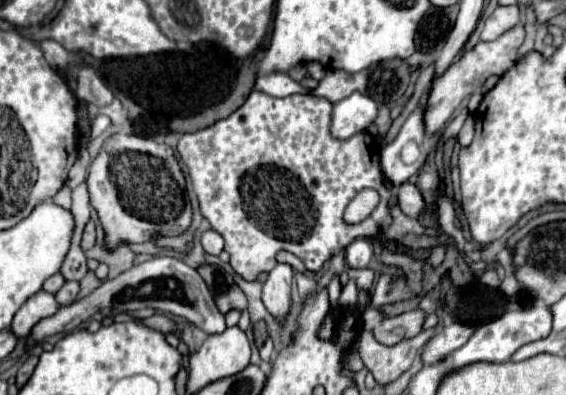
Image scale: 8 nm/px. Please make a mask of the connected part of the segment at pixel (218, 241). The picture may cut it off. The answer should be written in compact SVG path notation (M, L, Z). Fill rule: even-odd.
M208 230L208 232L202 234L202 248L204 248L204 252L208 252L212 256L220 256L220 252L224 248L224 240L218 232Z

